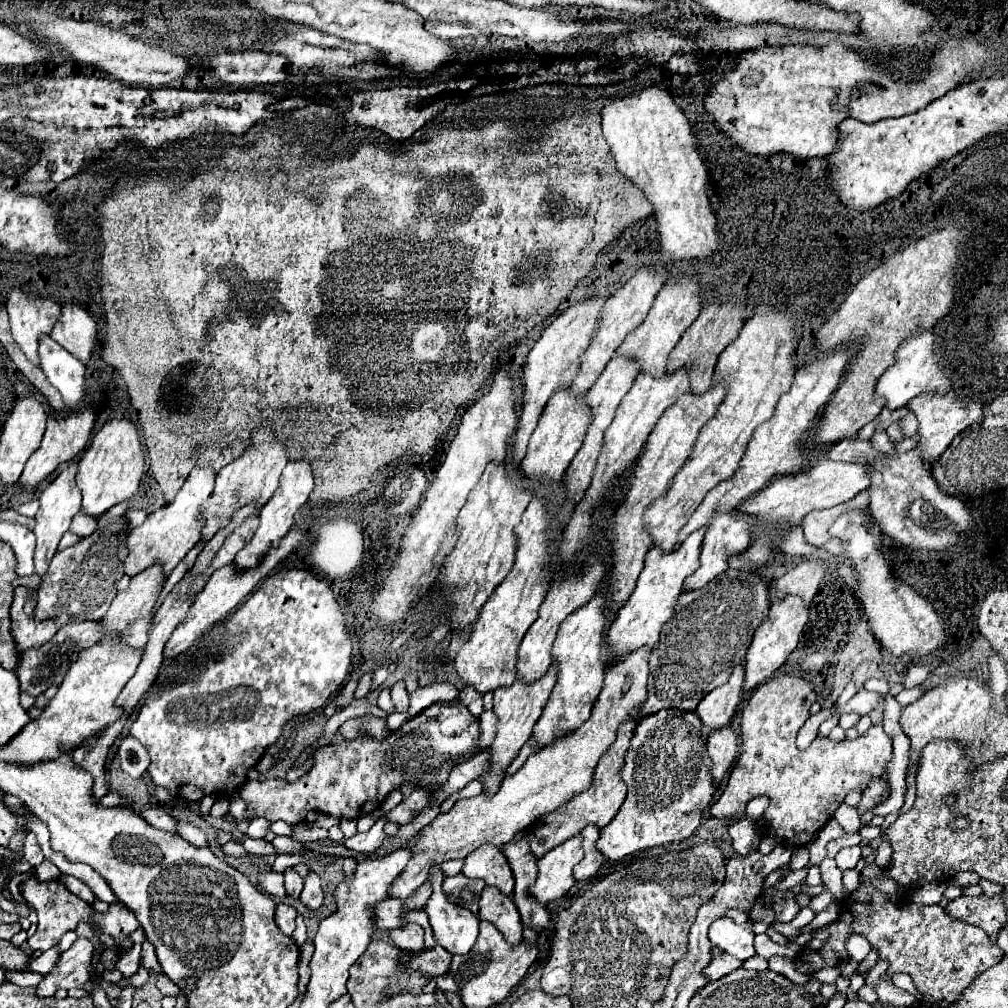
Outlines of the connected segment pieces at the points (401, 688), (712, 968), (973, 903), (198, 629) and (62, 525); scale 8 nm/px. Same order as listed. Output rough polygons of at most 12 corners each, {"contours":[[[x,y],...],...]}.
{"contours":[[[402,682],[390,690],[397,712],[409,708],[409,693]],[[731,954],[715,958],[705,968],[709,982],[743,966]],[[959,896],[945,912],[987,934],[1007,922],[1003,896]],[[297,528],[259,568],[213,572],[167,640],[175,660],[219,624],[301,540]],[[69,464],[39,496],[35,574],[45,576],[81,508]]]}

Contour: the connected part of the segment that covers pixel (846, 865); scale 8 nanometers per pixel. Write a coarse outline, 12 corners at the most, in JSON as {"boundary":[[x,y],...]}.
{"boundary":[[843,848],[835,856],[837,868],[853,870],[861,848]]}

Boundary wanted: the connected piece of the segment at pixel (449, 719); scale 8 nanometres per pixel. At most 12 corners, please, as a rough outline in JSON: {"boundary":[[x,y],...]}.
{"boundary":[[435,702],[381,742],[313,752],[297,782],[249,780],[245,820],[355,820],[405,782],[441,788],[479,718]]}

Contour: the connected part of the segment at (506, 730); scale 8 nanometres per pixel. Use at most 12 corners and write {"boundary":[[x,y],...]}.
{"boundary":[[553,666],[533,688],[493,692],[497,732],[481,774],[493,796],[529,740],[555,684]]}

